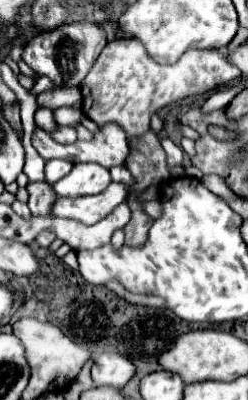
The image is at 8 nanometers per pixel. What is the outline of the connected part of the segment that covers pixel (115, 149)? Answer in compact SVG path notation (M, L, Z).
M108 123L99 127L93 133L91 141L75 141L71 145L59 145L55 143L49 133L43 129L35 129L33 133L33 147L39 151L43 159L67 159L71 163L81 161L93 161L99 165L105 165L107 169L115 165L123 165L125 157L129 155L127 147L127 135L116 123Z

